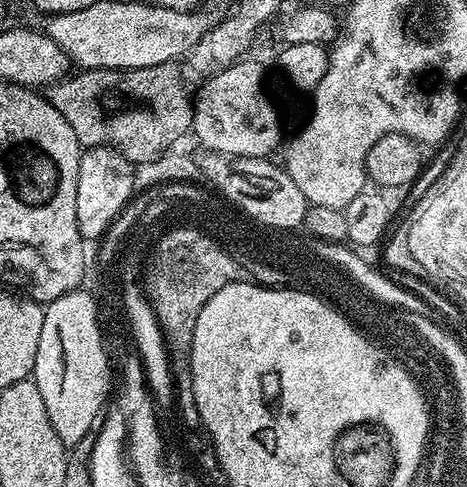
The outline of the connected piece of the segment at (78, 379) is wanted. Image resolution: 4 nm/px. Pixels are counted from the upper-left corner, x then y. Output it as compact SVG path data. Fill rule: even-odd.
M71 289L66 295L44 305L42 339L38 339L38 355L34 359L31 376L42 395L42 403L46 403L46 415L50 417L50 423L64 446L77 445L83 437L93 432L98 418L105 412L104 400L114 380L104 376L104 353L100 353L100 337L96 337L96 320L92 314L92 301L88 301L88 297L80 297L80 293Z

